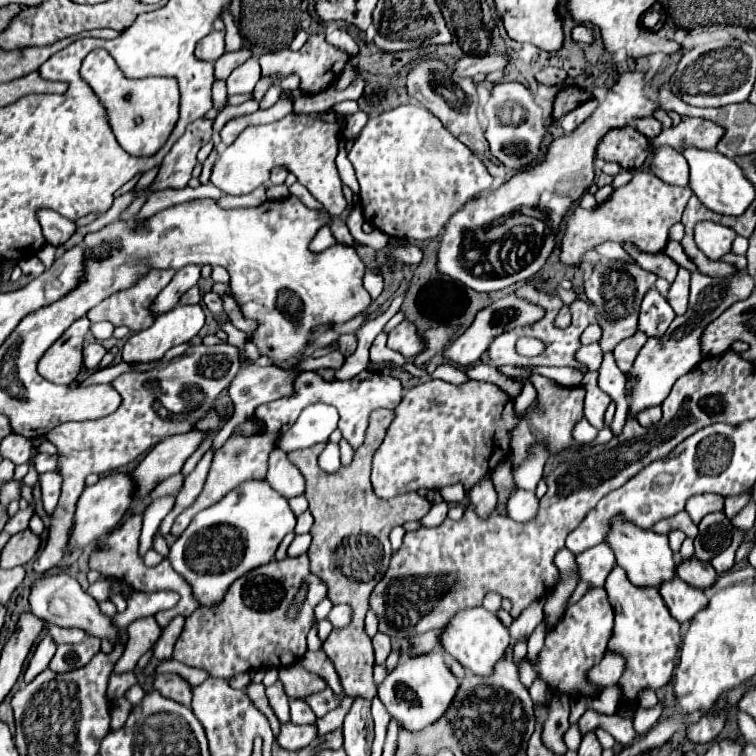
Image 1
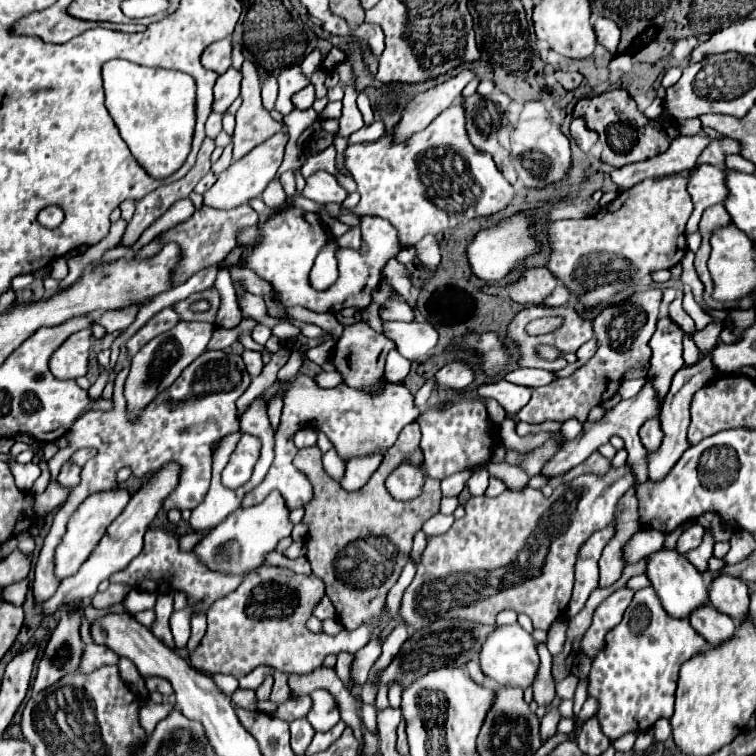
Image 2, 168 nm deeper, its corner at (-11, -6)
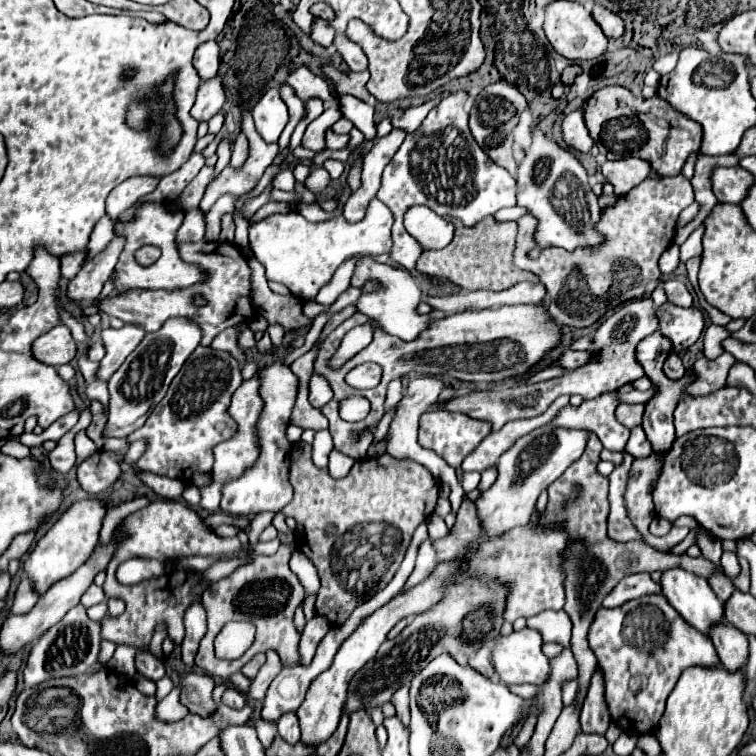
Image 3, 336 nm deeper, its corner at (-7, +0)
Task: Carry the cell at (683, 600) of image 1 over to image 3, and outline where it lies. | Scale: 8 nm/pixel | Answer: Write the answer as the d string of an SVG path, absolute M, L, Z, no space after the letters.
M715 625L711 629L711 641L717 649L717 655L721 659L721 665L729 671L741 671L749 659L749 641L747 635L743 635L739 629L733 629L731 625Z

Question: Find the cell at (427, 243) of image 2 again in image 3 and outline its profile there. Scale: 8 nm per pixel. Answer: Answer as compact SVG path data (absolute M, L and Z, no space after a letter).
M413 205L405 213L405 229L423 245L423 249L443 249L453 241L455 225L439 217L425 205Z

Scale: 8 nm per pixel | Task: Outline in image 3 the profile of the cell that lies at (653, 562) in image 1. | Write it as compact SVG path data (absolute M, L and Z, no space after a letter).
M683 569L663 571L663 595L677 613L703 635L709 635L713 625L723 621L723 603L711 593L703 577L691 575Z

